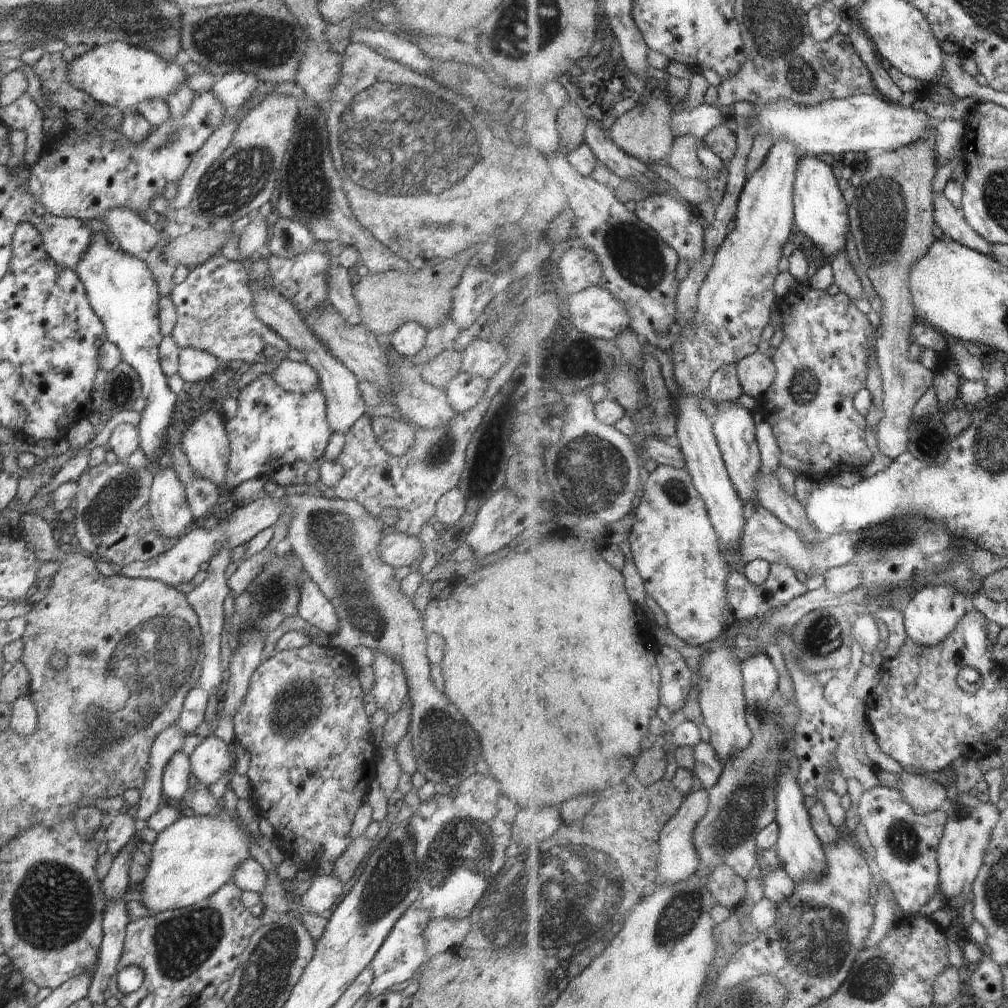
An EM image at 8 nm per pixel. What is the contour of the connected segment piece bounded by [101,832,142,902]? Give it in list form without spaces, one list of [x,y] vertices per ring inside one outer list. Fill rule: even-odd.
[[[137,832],[134,833],[130,842],[113,858],[110,870],[101,882],[106,902],[122,899],[129,889],[129,868],[134,849],[140,840],[142,840],[140,835]]]

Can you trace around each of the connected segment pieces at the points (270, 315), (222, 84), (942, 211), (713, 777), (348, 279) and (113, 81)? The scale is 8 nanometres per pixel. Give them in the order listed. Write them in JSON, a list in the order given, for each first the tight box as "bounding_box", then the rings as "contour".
[{"bounding_box":[247,259,367,436],"contour":[[[257,259],[252,263],[252,268],[247,273],[247,282],[253,296],[254,314],[268,328],[278,333],[290,347],[302,351],[306,355],[305,362],[308,363],[317,372],[321,393],[325,396],[327,404],[327,419],[332,432],[342,433],[344,436],[350,430],[351,424],[356,422],[367,410],[367,405],[362,399],[358,390],[358,381],[340,361],[337,361],[329,353],[328,347],[319,341],[311,328],[305,323],[302,315],[274,289],[266,285],[267,262],[263,259]]]},{"bounding_box":[211,72,259,112],"contour":[[[253,72],[226,73],[221,80],[214,82],[211,91],[219,98],[225,112],[235,112],[251,98],[259,81]]]},{"bounding_box":[935,192,992,255],"contour":[[[943,192],[936,194],[935,205],[937,224],[942,228],[945,236],[950,236],[967,247],[992,255],[991,242],[974,230],[963,208],[954,206],[952,200]]]},{"bounding_box":[694,741,725,790],"contour":[[[702,741],[696,747],[695,753],[697,765],[694,773],[698,778],[698,785],[710,790],[721,779],[725,764],[711,742]]]},{"bounding_box":[329,262,361,324],"contour":[[[336,262],[329,268],[329,302],[350,324],[361,324],[358,301],[352,292],[355,277]]]},{"bounding_box":[67,41,190,110],"contour":[[[118,41],[92,47],[67,63],[67,79],[74,89],[90,95],[102,106],[123,110],[135,108],[145,100],[162,99],[165,102],[168,93],[186,84],[186,71],[190,71],[188,66],[178,66],[176,61],[166,62],[155,52]]]}]

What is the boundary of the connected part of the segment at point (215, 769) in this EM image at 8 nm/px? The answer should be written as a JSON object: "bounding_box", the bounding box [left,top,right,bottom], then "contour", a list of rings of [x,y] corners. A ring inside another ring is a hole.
{"bounding_box":[188,734,234,787],"contour":[[[212,734],[205,739],[188,757],[192,774],[198,778],[198,783],[208,787],[218,782],[230,769],[234,753],[231,746]]]}

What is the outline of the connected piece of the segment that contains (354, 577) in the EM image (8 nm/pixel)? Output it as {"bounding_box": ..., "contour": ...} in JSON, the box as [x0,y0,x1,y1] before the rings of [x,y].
{"bounding_box":[286,495,481,786],"contour":[[[290,495],[286,496],[287,498],[287,508],[289,507],[292,512],[294,512],[294,518],[288,528],[287,538],[290,542],[291,550],[294,552],[296,558],[300,561],[303,570],[308,574],[308,577],[313,580],[314,583],[318,585],[318,588],[322,591],[322,594],[334,605],[336,614],[339,618],[339,634],[332,636],[332,646],[337,649],[352,649],[356,646],[368,646],[372,649],[378,649],[379,651],[389,654],[391,657],[394,657],[403,668],[404,674],[407,678],[407,685],[409,690],[412,692],[409,693],[410,700],[412,700],[412,714],[411,714],[411,724],[409,725],[409,734],[412,736],[413,744],[413,753],[417,760],[417,771],[424,774],[426,780],[432,781],[434,784],[449,784],[450,786],[456,786],[461,780],[472,776],[476,773],[476,761],[481,756],[480,744],[478,744],[478,736],[476,732],[470,728],[470,724],[462,718],[462,713],[449,701],[445,696],[444,692],[438,692],[436,686],[432,682],[430,677],[430,662],[428,662],[427,655],[427,635],[423,629],[423,622],[421,621],[421,614],[418,609],[414,606],[413,599],[407,597],[401,591],[401,584],[395,579],[395,569],[390,565],[387,565],[379,555],[379,544],[382,540],[382,537],[386,533],[382,529],[382,524],[375,516],[369,514],[369,512],[356,501],[347,501],[344,499],[339,499],[338,497],[334,498],[325,498],[325,497],[316,497],[308,495]]]}

